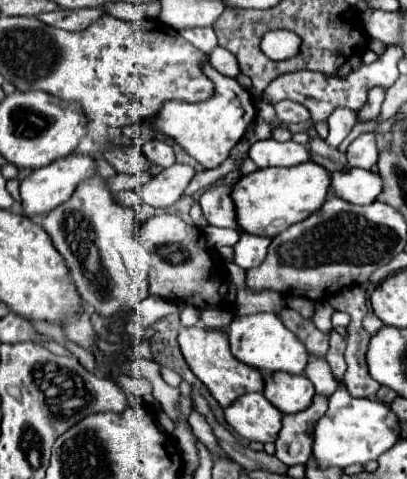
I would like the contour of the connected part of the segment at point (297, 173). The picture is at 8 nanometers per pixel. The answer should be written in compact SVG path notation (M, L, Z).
M304 162L292 168L264 168L242 176L234 186L232 198L236 202L238 222L244 232L274 238L288 226L318 212L324 206L328 192L330 172L316 162Z

